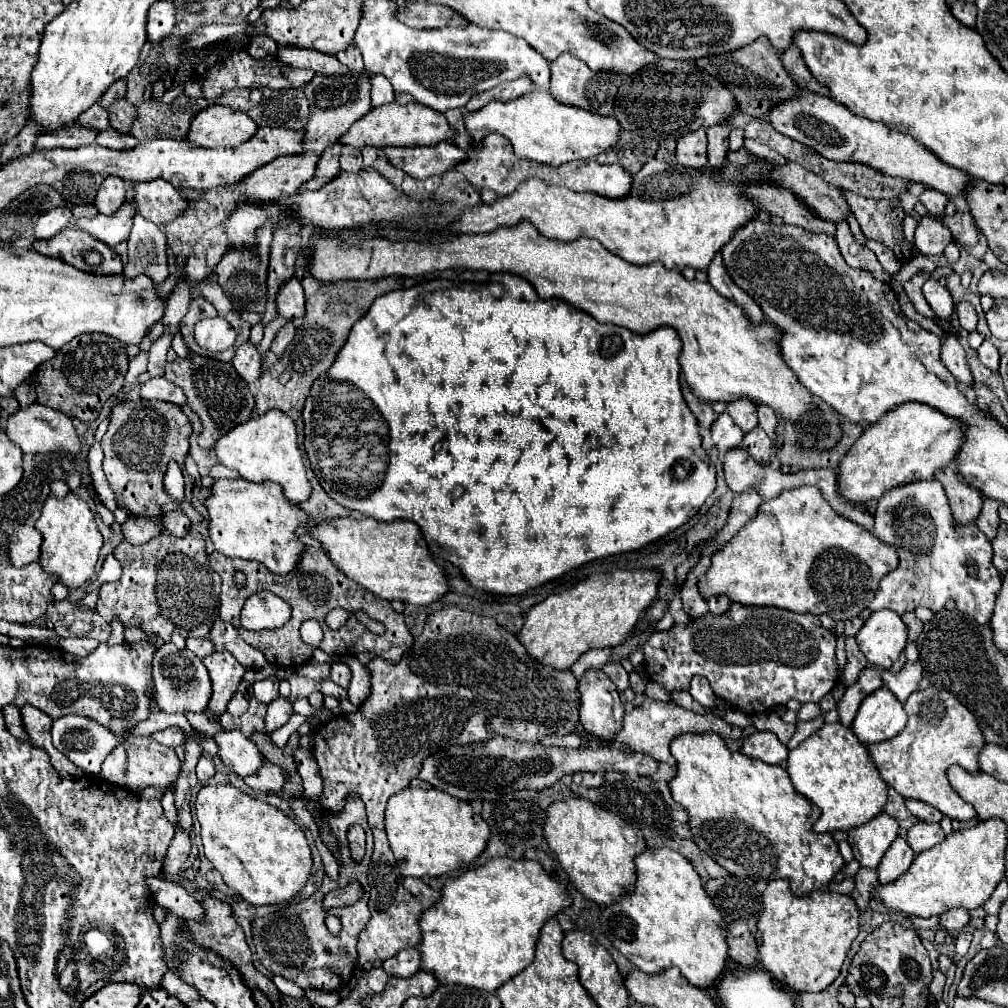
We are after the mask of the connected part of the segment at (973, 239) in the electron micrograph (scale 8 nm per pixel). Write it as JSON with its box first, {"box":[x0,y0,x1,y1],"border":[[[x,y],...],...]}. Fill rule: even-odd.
{"box":[943,212,977,246],"border":[[[957,212],[953,216],[943,216],[943,224],[951,230],[953,240],[961,246],[975,246],[977,244],[977,226],[969,212]]]}

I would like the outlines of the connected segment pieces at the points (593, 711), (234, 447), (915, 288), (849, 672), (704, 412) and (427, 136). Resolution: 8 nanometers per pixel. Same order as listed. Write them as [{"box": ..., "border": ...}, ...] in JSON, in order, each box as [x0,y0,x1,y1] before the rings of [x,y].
[{"box":[579,670,625,740],"border":[[[589,670],[579,680],[581,692],[581,726],[599,740],[611,740],[623,726],[625,706],[615,684],[601,672]]]},{"box":[213,410,313,504],"border":[[[271,410],[257,420],[247,420],[245,424],[239,424],[229,434],[221,436],[213,450],[223,466],[239,470],[245,480],[281,484],[285,496],[293,504],[301,504],[311,496],[313,488],[305,474],[303,454],[297,444],[297,426],[285,412]]]},{"box":[903,271,935,318],"border":[[[920,271],[915,274],[909,281],[907,281],[903,286],[905,292],[907,292],[907,296],[909,296],[909,300],[913,302],[915,310],[917,310],[917,312],[919,312],[921,316],[925,316],[925,318],[935,318],[935,314],[933,314],[931,306],[927,304],[925,296],[923,296],[923,292],[921,292],[921,286],[925,284],[925,280],[929,280],[929,276],[929,272]]]},{"box":[845,638,867,686],"border":[[[845,638],[845,646],[847,646],[847,668],[845,668],[845,686],[851,686],[853,680],[857,680],[859,672],[865,668],[867,660],[863,656],[863,652],[859,650],[855,638]]]},{"box":[681,382,715,428],"border":[[[681,382],[681,388],[683,388],[683,396],[685,396],[691,412],[693,412],[695,418],[699,420],[699,424],[705,426],[705,428],[709,428],[709,426],[713,424],[713,420],[715,420],[715,412],[713,412],[713,408],[711,408],[711,404],[707,404],[707,402],[699,400],[697,396],[693,396],[693,392],[687,388],[687,384]]]},{"box":[337,104,453,148],"border":[[[383,104],[379,108],[371,108],[371,112],[363,118],[359,118],[347,134],[343,134],[337,142],[353,148],[363,148],[363,146],[375,146],[375,148],[385,148],[385,146],[435,146],[441,140],[453,140],[453,130],[449,128],[445,116],[441,112],[435,112],[423,104]]]}]

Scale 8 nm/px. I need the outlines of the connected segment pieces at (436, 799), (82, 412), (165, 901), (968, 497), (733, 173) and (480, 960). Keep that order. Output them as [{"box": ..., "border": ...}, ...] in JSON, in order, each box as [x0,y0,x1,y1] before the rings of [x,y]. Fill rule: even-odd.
[{"box":[385,788,491,878],"border":[[[405,788],[403,792],[393,794],[385,810],[385,830],[401,874],[411,878],[437,878],[441,874],[467,868],[485,850],[491,834],[489,824],[481,818],[481,814],[473,812],[469,802],[459,800],[447,792],[439,792],[437,788]]]},{"box":[37,334,129,422],"border":[[[81,334],[67,342],[57,354],[41,364],[37,370],[37,402],[47,404],[53,410],[93,422],[99,416],[101,406],[115,396],[125,380],[129,366],[127,346],[107,334]]]},{"box":[147,878,203,920],"border":[[[147,878],[153,898],[157,904],[167,908],[173,916],[185,920],[203,920],[203,908],[195,896],[185,892],[181,886],[173,882],[165,882],[161,878]]]},{"box":[935,466,983,524],"border":[[[951,466],[939,470],[935,474],[935,480],[939,480],[943,484],[943,490],[947,492],[947,498],[951,502],[953,516],[959,524],[967,524],[979,516],[983,496],[979,496],[979,492],[975,488],[971,490],[969,484],[961,482],[959,476],[955,476],[955,470]]]},{"box":[449,158,771,272],"border":[[[653,158],[633,176],[631,192],[623,200],[603,198],[593,192],[573,192],[563,186],[545,184],[541,178],[529,178],[513,194],[499,196],[493,204],[465,208],[461,218],[449,226],[449,232],[487,234],[501,226],[515,226],[521,220],[529,220],[543,236],[553,240],[573,242],[581,236],[595,238],[609,252],[631,264],[641,266],[659,260],[675,272],[687,266],[707,270],[713,256],[731,240],[733,232],[761,212],[759,206],[741,194],[741,186],[735,180],[769,180],[767,172],[771,166],[767,160],[747,164],[745,168],[725,164],[721,168],[723,180],[715,182],[709,176],[709,168],[703,174],[695,168],[669,166]]]},{"box":[421,858,573,992],"border":[[[493,858],[475,870],[467,870],[455,880],[449,878],[443,888],[443,898],[433,908],[423,912],[421,930],[421,970],[429,970],[443,984],[465,984],[471,988],[495,992],[509,978],[525,970],[535,956],[535,944],[543,924],[571,906],[573,900],[567,886],[555,876],[547,874],[537,860]]]}]

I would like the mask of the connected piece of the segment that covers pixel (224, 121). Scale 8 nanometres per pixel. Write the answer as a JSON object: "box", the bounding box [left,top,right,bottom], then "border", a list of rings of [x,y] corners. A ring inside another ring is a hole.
{"box":[187,104,259,148],"border":[[[213,104],[191,120],[187,140],[203,148],[239,146],[249,140],[257,128],[259,126],[245,112],[223,104]]]}

